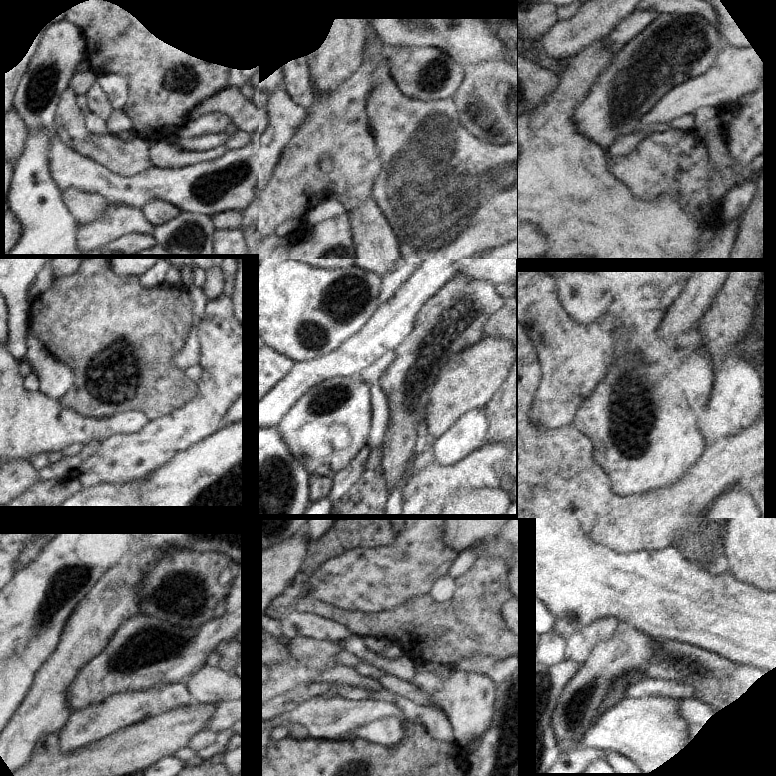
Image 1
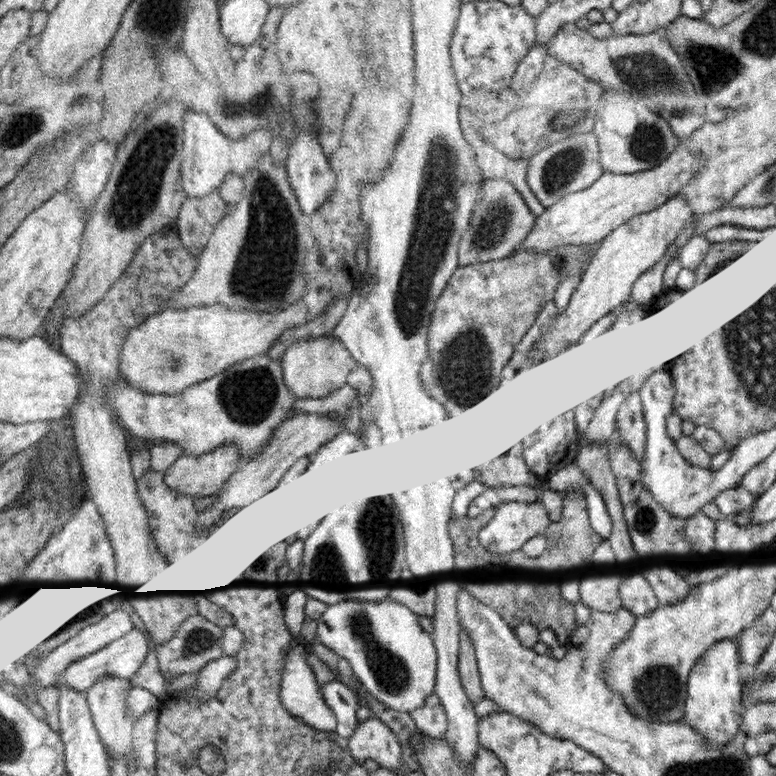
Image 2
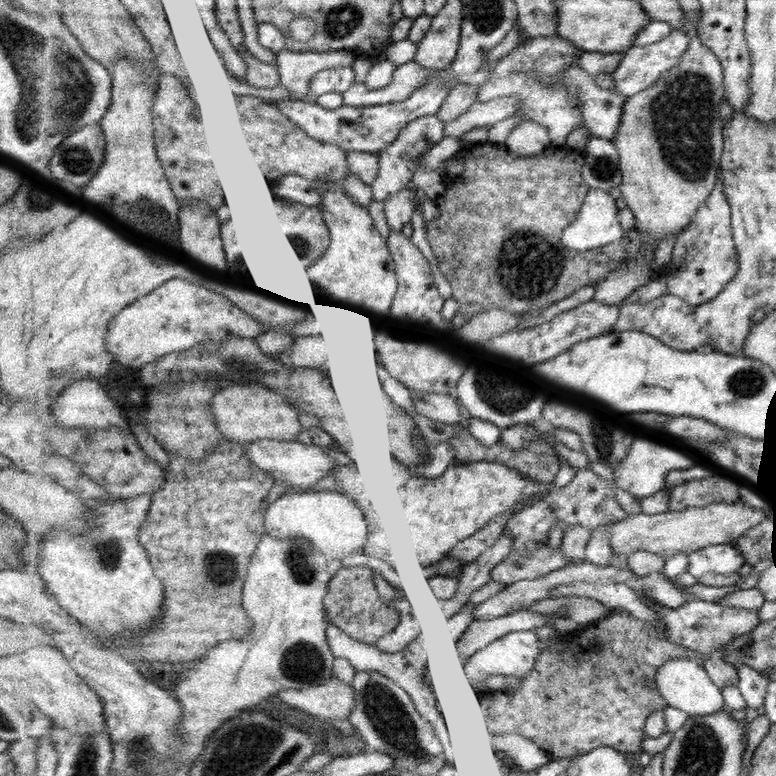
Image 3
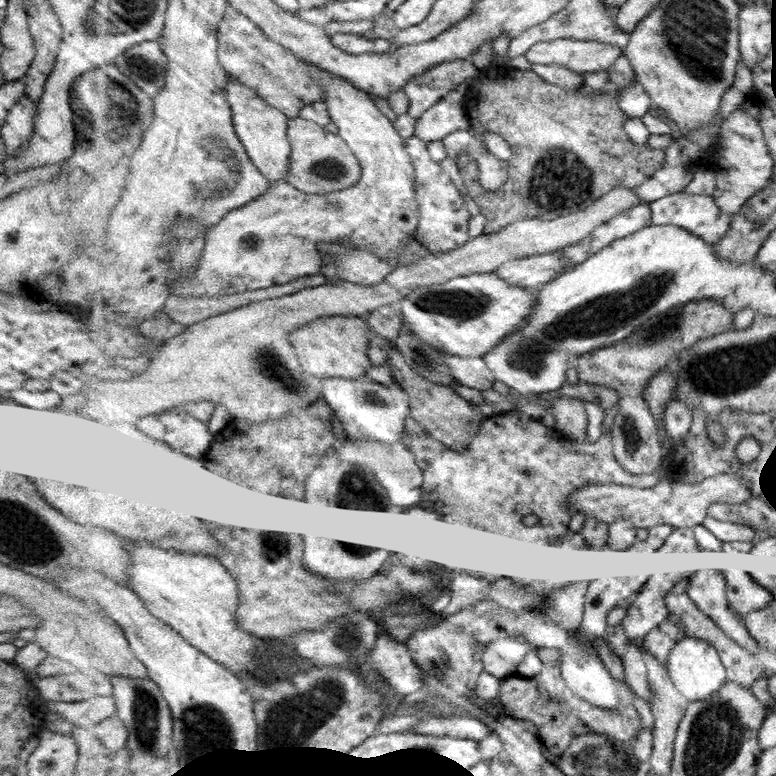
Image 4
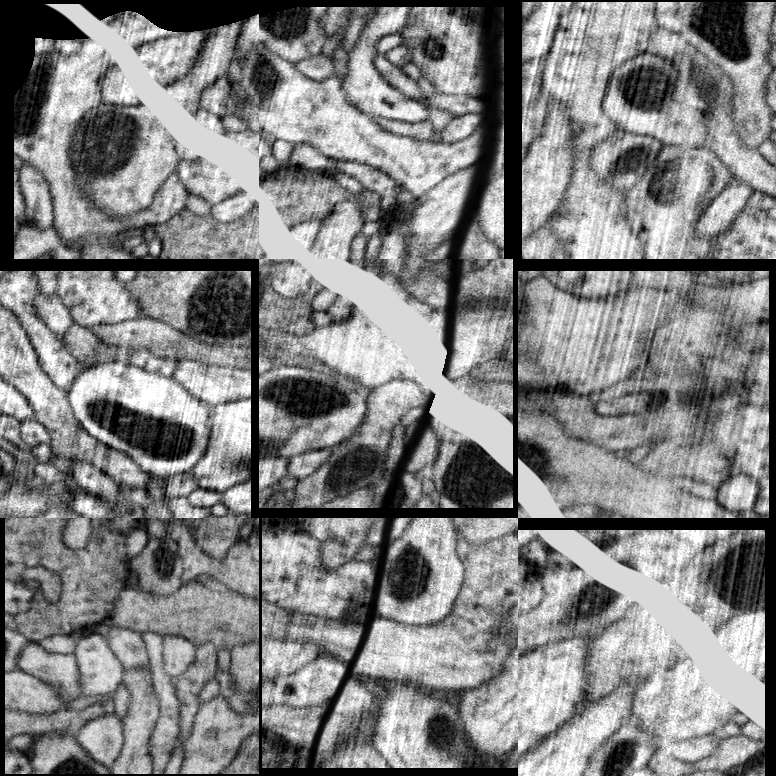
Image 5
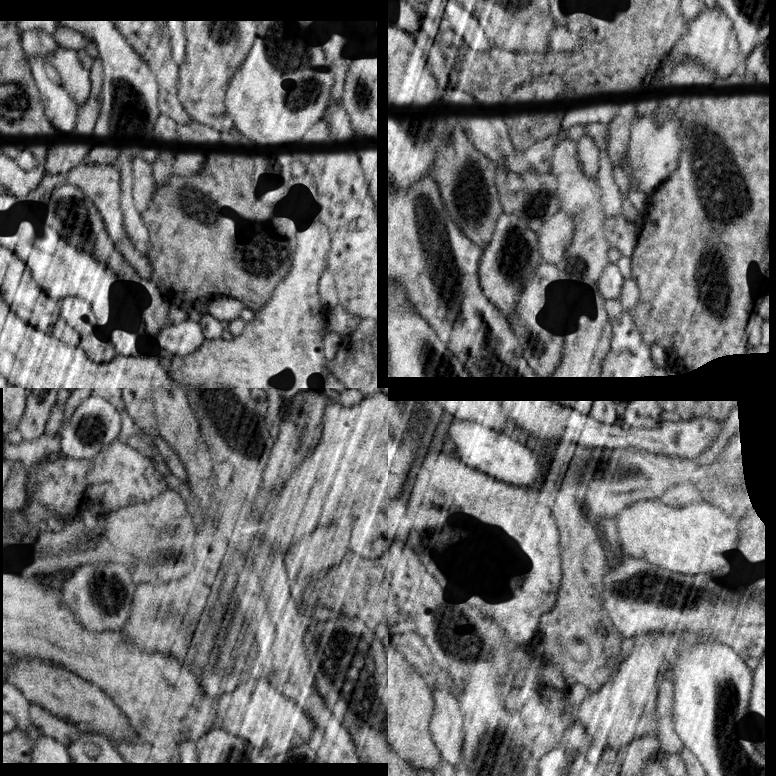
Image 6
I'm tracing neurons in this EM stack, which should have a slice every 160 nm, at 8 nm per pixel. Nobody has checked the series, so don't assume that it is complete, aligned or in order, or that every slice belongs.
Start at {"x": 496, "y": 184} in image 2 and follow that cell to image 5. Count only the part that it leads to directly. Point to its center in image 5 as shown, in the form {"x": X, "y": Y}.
{"x": 534, "y": 253}

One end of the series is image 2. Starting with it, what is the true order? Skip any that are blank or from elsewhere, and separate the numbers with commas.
2, 5, 4, 3, 1, 6

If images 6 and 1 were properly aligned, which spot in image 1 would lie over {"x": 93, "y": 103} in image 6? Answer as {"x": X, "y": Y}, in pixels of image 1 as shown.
{"x": 217, "y": 152}

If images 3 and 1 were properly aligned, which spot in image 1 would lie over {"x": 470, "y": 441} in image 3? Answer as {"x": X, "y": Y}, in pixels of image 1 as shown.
{"x": 325, "y": 538}

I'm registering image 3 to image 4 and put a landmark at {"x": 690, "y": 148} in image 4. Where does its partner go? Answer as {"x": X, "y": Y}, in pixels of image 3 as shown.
{"x": 661, "y": 237}

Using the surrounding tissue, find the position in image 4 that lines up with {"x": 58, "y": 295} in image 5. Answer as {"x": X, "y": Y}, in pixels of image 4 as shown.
{"x": 714, "y": 157}

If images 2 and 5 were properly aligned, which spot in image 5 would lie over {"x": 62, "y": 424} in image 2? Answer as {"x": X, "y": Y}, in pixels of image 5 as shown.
{"x": 360, "y": 683}

